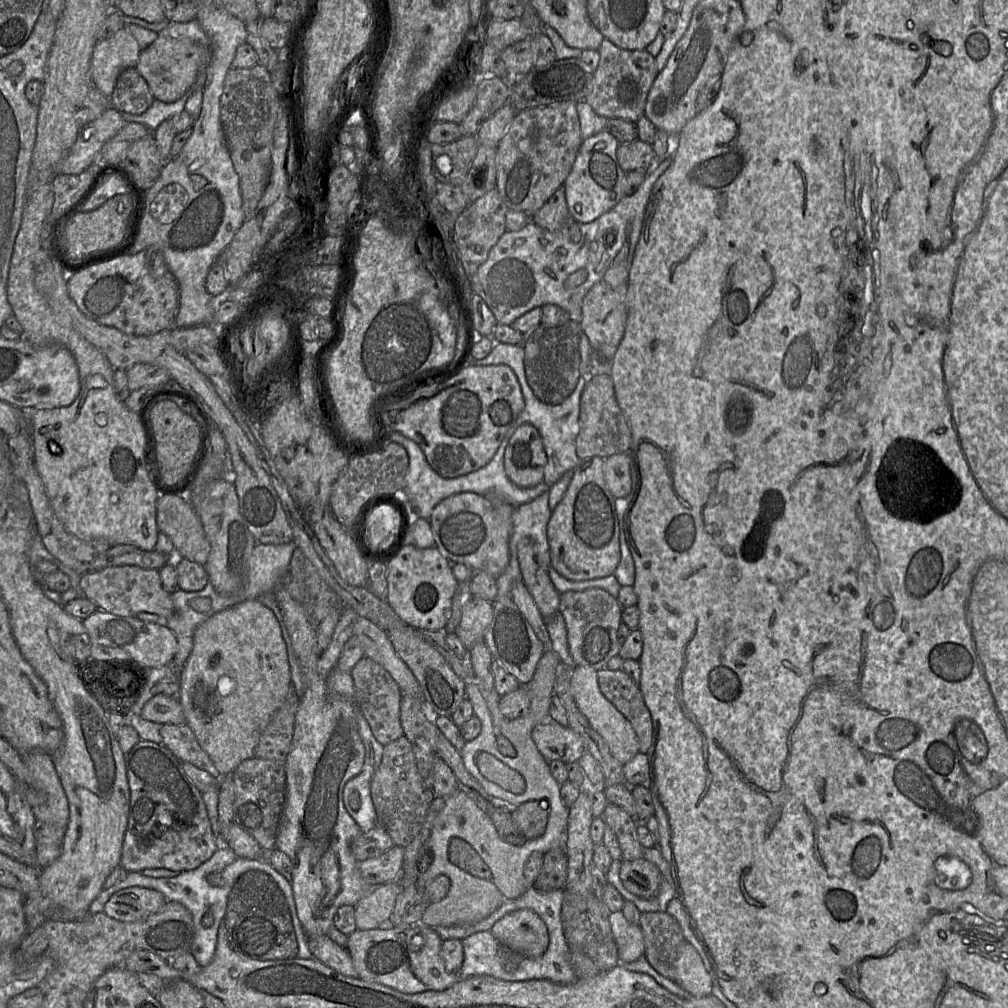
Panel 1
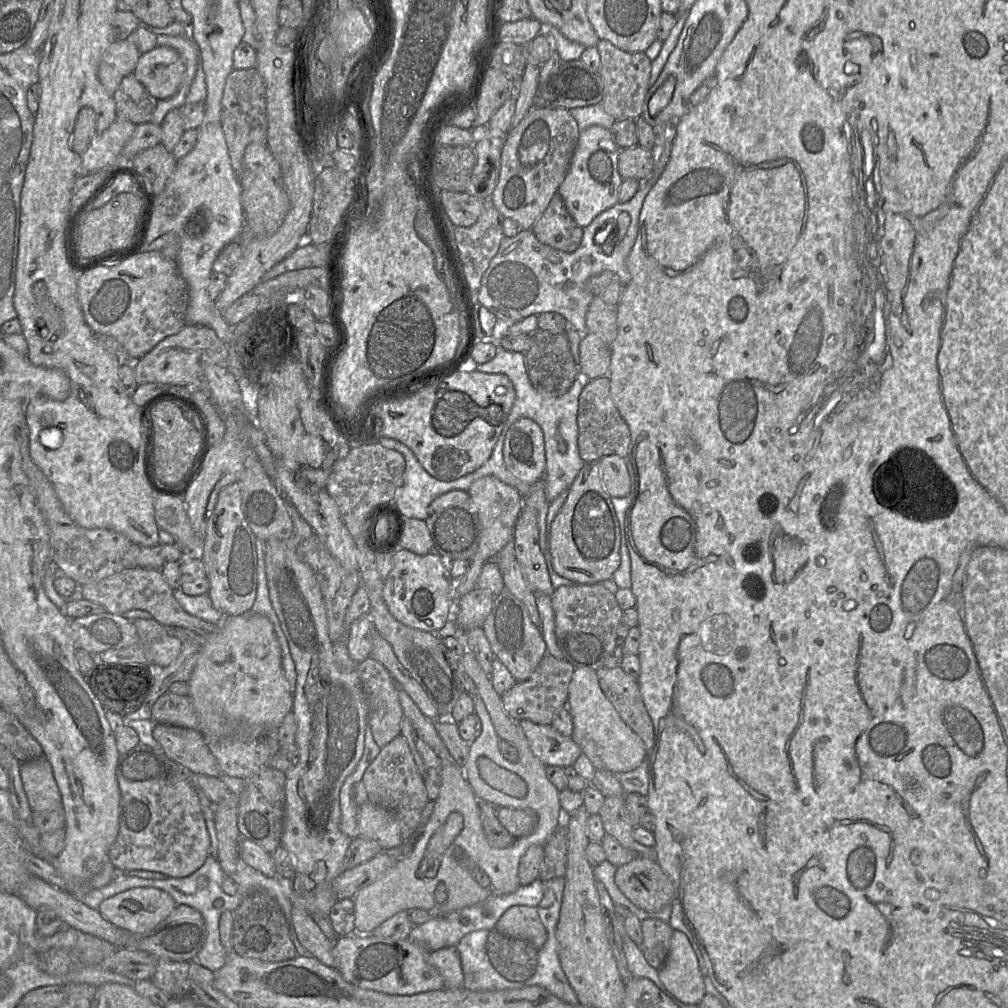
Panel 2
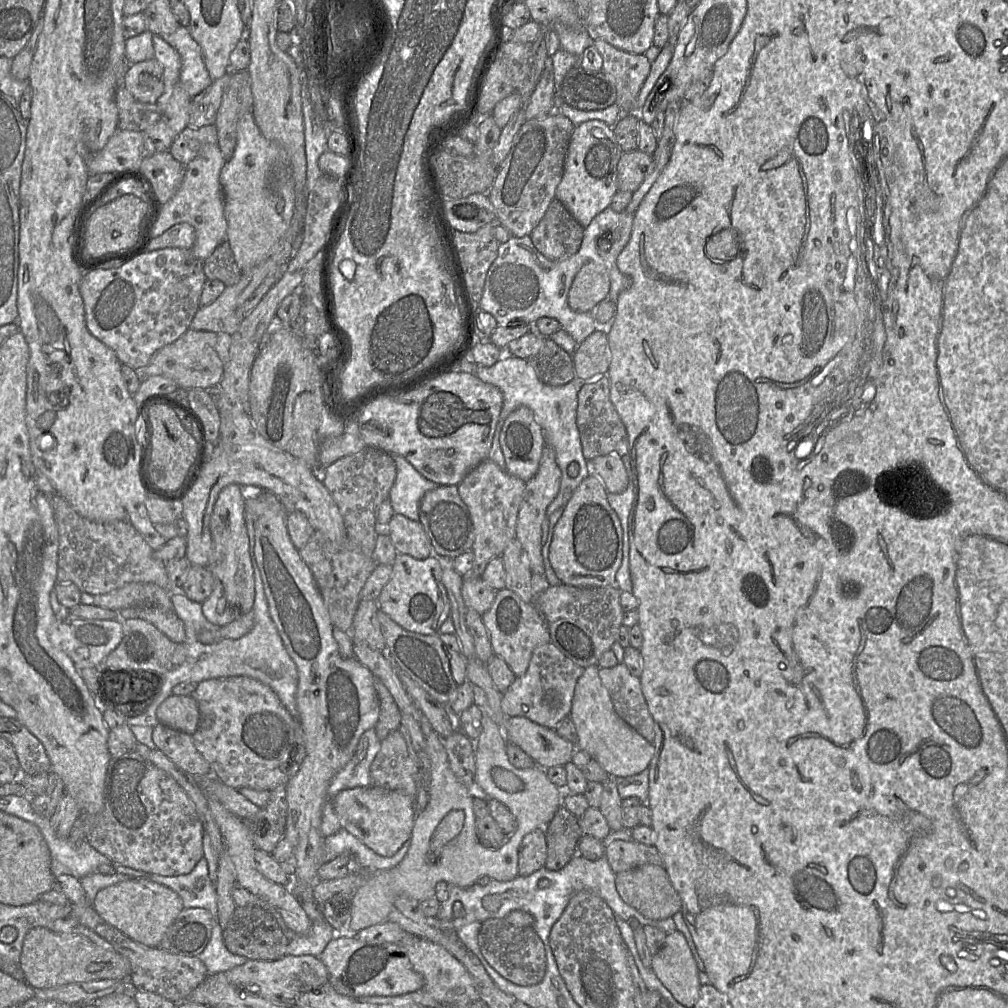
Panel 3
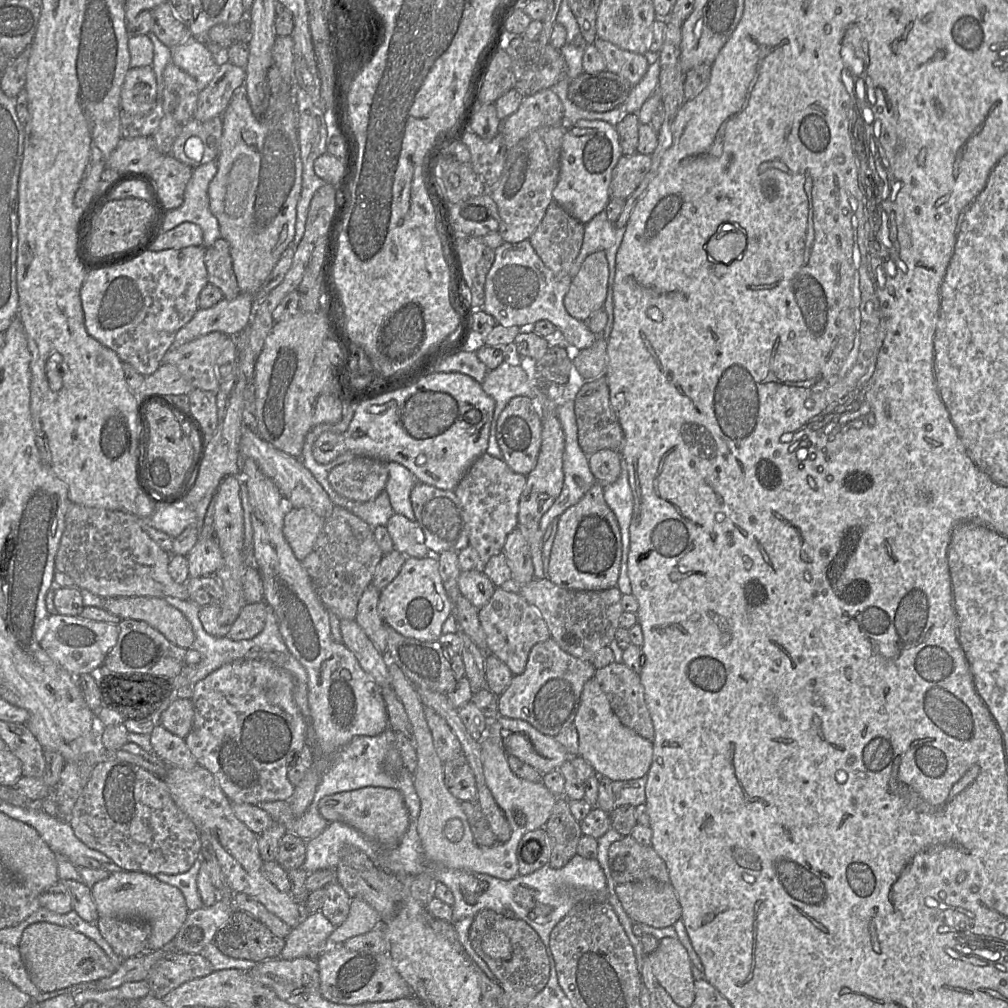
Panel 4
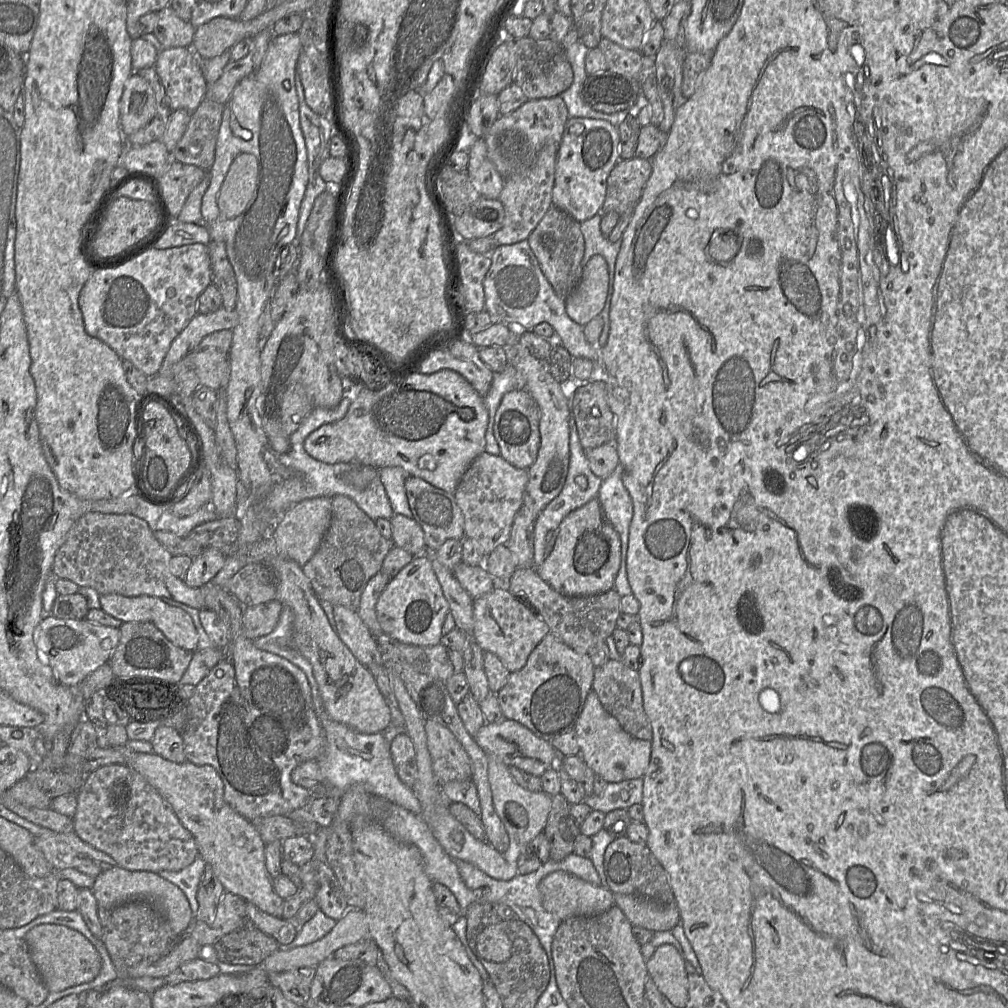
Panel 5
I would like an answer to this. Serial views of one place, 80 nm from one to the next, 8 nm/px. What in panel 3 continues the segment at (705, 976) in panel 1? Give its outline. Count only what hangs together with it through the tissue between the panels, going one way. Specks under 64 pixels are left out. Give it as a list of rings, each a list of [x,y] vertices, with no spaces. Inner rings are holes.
[[[681,932],[667,933],[662,947],[652,956],[651,969],[680,1004],[694,1007],[702,984],[695,959]]]

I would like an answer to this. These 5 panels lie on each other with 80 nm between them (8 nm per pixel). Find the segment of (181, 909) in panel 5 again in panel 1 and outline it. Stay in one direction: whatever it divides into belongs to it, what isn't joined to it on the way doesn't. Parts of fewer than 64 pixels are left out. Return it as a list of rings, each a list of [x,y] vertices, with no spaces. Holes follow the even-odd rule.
[[[130,887],[114,893],[103,913],[120,922],[136,922],[158,912],[166,903],[165,896],[159,891]]]

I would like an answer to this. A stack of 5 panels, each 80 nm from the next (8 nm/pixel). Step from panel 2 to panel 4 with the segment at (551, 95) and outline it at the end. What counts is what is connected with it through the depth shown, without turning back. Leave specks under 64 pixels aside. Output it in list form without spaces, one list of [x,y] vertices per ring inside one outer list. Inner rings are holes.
[[[608,70],[583,71],[570,83],[568,96],[583,110],[604,113],[623,105],[633,87],[628,80]]]

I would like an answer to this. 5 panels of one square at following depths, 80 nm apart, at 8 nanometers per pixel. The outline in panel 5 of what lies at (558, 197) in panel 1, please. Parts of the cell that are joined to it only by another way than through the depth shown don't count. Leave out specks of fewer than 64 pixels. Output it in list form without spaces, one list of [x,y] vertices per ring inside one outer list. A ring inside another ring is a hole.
[[[552,205],[529,235],[528,242],[544,276],[556,294],[566,299],[580,282],[583,272],[581,261],[585,253],[585,241],[581,231],[581,222]]]

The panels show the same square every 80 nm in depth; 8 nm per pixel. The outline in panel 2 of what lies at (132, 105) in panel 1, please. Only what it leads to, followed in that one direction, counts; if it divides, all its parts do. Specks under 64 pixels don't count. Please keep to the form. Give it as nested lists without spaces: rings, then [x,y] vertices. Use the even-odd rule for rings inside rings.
[[[133,73],[122,79],[113,99],[117,118],[135,125],[150,122],[157,104],[157,99],[150,95]]]

